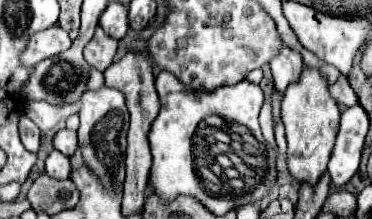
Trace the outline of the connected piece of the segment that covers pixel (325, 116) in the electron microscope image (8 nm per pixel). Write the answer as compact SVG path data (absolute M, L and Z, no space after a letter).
M304 67L302 77L286 89L282 99L282 119L286 125L286 153L290 175L300 183L318 183L318 179L326 171L340 123L338 105L328 93L328 81L318 69Z

